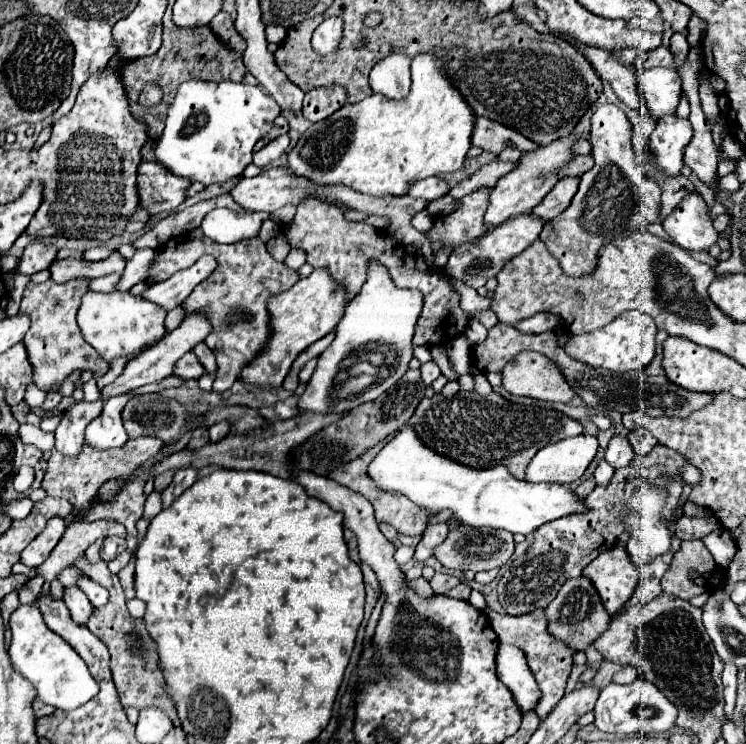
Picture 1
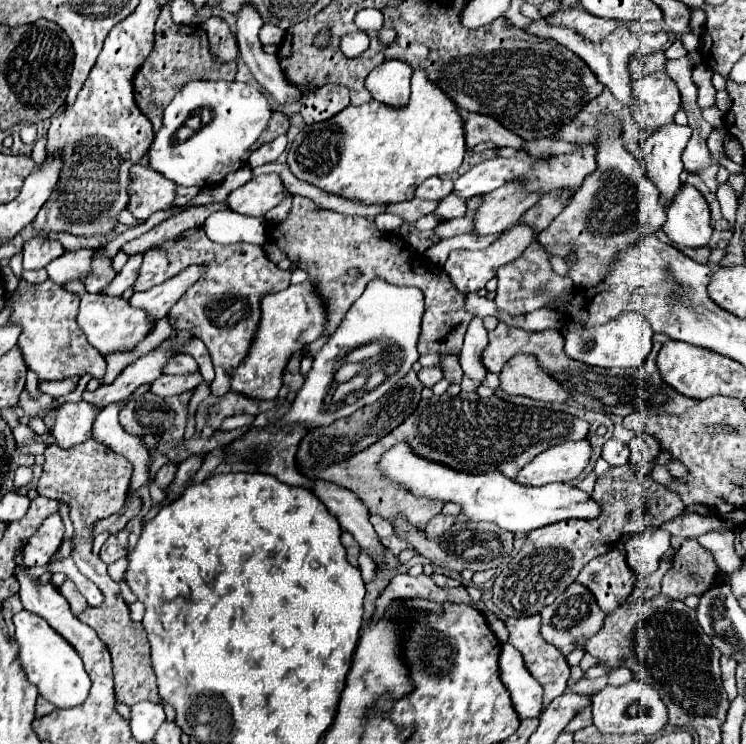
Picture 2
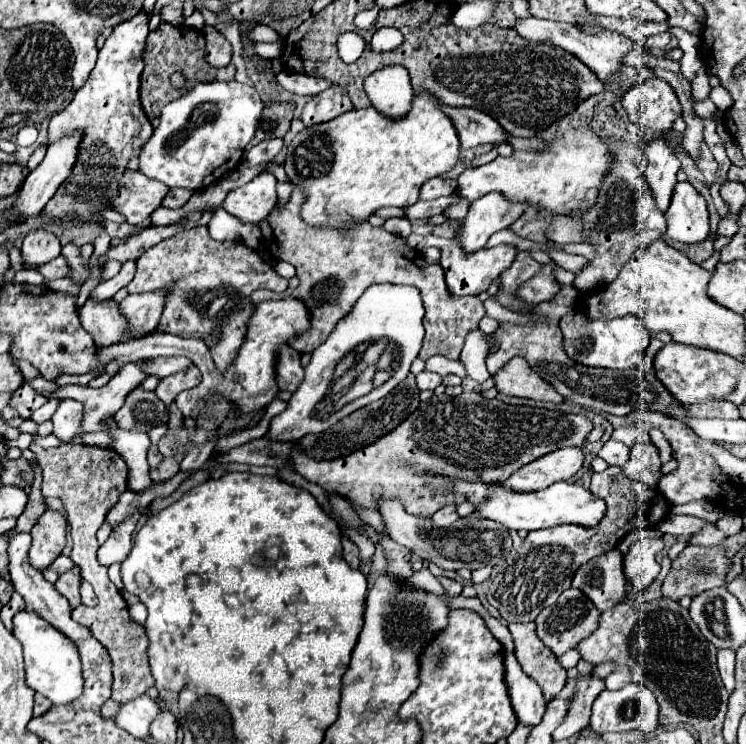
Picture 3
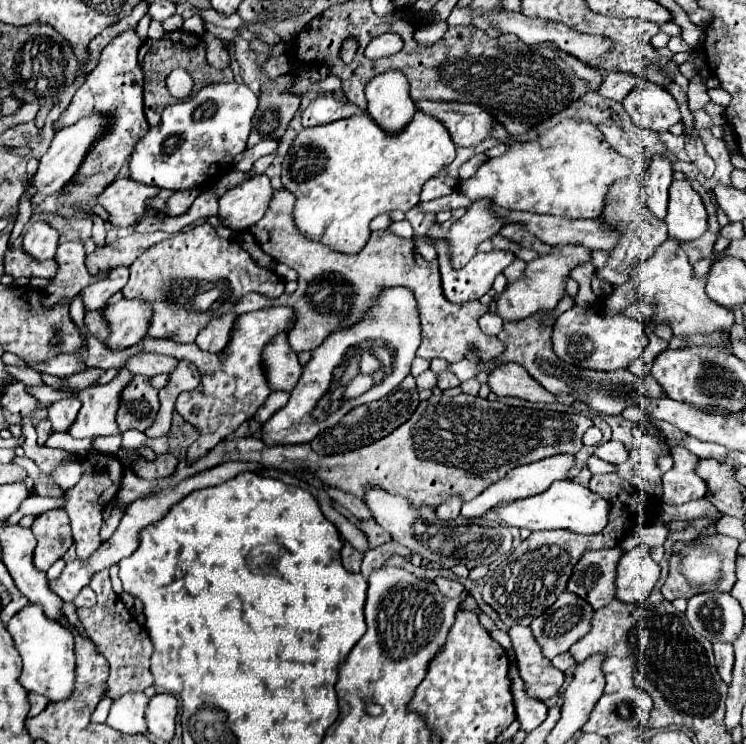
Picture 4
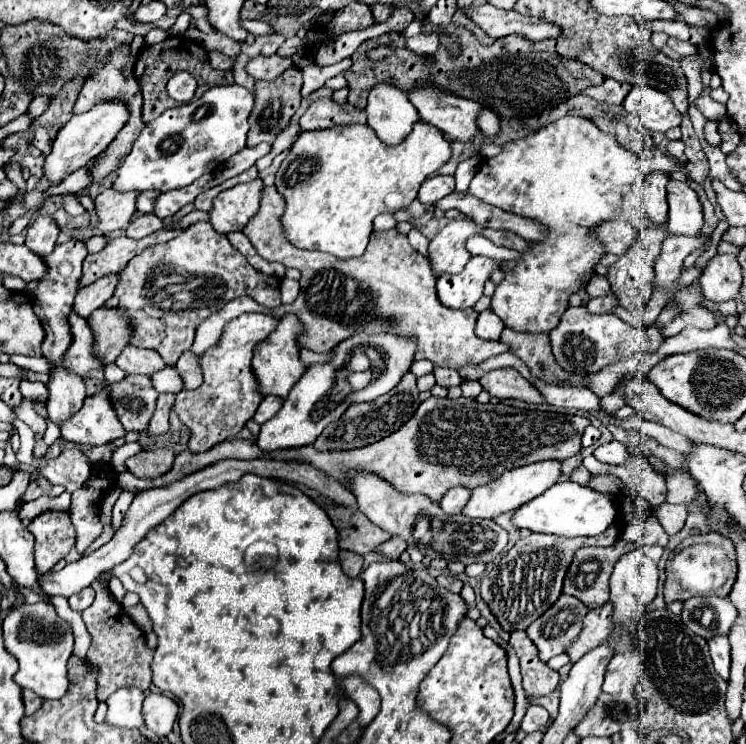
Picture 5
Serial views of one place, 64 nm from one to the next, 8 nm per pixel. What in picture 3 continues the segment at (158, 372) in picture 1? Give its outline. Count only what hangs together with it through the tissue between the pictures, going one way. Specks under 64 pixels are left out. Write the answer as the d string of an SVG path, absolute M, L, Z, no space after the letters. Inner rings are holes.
M140 362L126 364L118 370L118 374L102 388L84 388L84 386L64 386L52 394L44 394L46 398L74 398L84 404L84 418L80 426L80 434L106 430L106 420L112 418L124 404L124 398L134 390L140 382L146 380L146 374L140 374Z

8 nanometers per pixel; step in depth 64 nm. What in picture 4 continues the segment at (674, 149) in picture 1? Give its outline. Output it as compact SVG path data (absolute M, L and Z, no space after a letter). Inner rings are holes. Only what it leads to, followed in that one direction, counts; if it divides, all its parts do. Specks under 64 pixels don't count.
M654 156L650 170L646 172L642 184L644 184L644 194L646 194L646 206L650 212L664 220L666 218L666 208L668 208L668 186L672 184L672 166L668 160L662 156Z

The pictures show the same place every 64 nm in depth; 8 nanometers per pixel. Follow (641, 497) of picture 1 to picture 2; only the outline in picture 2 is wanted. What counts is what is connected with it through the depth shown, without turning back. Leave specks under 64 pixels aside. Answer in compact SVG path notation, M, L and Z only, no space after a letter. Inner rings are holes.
M644 528L626 544L626 562L632 566L636 580L648 578L658 570L662 554L670 548L670 534L662 528Z

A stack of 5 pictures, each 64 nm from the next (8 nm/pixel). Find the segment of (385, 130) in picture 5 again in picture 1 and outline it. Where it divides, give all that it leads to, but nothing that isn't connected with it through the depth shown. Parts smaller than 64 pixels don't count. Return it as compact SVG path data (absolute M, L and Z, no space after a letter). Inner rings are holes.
M392 54L380 60L370 72L370 88L390 100L402 100L410 92L410 58Z

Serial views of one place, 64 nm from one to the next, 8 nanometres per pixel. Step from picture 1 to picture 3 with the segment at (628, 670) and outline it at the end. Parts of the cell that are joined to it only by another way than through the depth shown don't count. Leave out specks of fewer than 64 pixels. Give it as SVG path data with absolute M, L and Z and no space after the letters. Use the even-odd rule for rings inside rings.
M620 670L612 672L612 674L606 678L606 688L608 688L608 690L618 690L618 688L622 688L622 686L626 686L626 684L628 684L628 674L624 674L624 672L620 672Z

